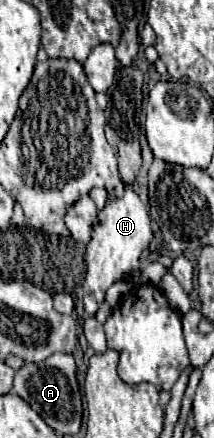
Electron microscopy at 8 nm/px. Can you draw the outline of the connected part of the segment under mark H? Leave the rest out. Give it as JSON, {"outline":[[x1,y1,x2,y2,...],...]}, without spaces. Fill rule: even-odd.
{"outline":[[125,183,123,195,109,193,107,205,97,211,97,223,93,225,91,241,87,243,87,255,85,255,87,275,85,275,85,283,83,283,83,293,85,293,83,303,85,303,85,311,89,315,97,313,97,309,105,297,105,291,115,281,121,281,127,273,131,273,133,269,139,269,139,257,149,247,151,239,153,239,151,219,149,219,147,207,139,199,135,187,131,183]]}

